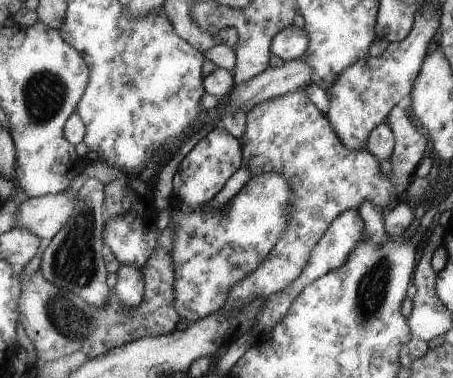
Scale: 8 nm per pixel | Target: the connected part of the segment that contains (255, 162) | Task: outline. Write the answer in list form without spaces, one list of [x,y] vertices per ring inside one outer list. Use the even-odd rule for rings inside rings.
[[[304,88],[261,102],[246,113],[246,130],[240,139],[243,166],[252,173],[252,177],[269,172],[277,172],[285,176],[296,196],[293,199],[292,212],[289,215],[287,231],[285,231],[284,236],[276,243],[276,247],[272,249],[271,255],[265,258],[263,264],[259,265],[252,274],[244,277],[243,280],[233,284],[232,291],[229,292],[228,300],[224,305],[226,312],[233,308],[241,308],[242,305],[244,307],[245,304],[251,304],[255,300],[265,300],[266,297],[280,292],[292,281],[295,281],[308,267],[312,249],[328,231],[332,221],[335,221],[343,212],[355,208],[359,209],[365,200],[372,201],[378,205],[378,208],[384,209],[407,189],[411,175],[416,173],[416,169],[420,165],[419,161],[424,159],[427,139],[399,106],[392,109],[385,122],[394,133],[396,141],[393,155],[390,157],[393,168],[389,176],[381,172],[380,161],[372,153],[366,149],[349,149],[340,140],[327,115],[309,100]]]

